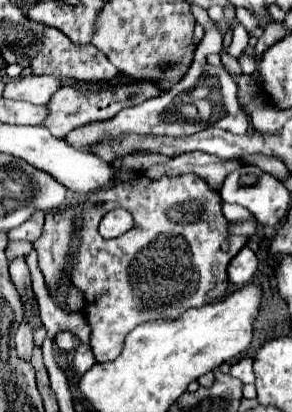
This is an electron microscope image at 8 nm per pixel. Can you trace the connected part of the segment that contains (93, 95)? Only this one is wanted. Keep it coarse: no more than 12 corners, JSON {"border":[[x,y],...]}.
{"border":[[149,81],[69,83],[51,103],[55,137],[113,119],[163,91]]}

